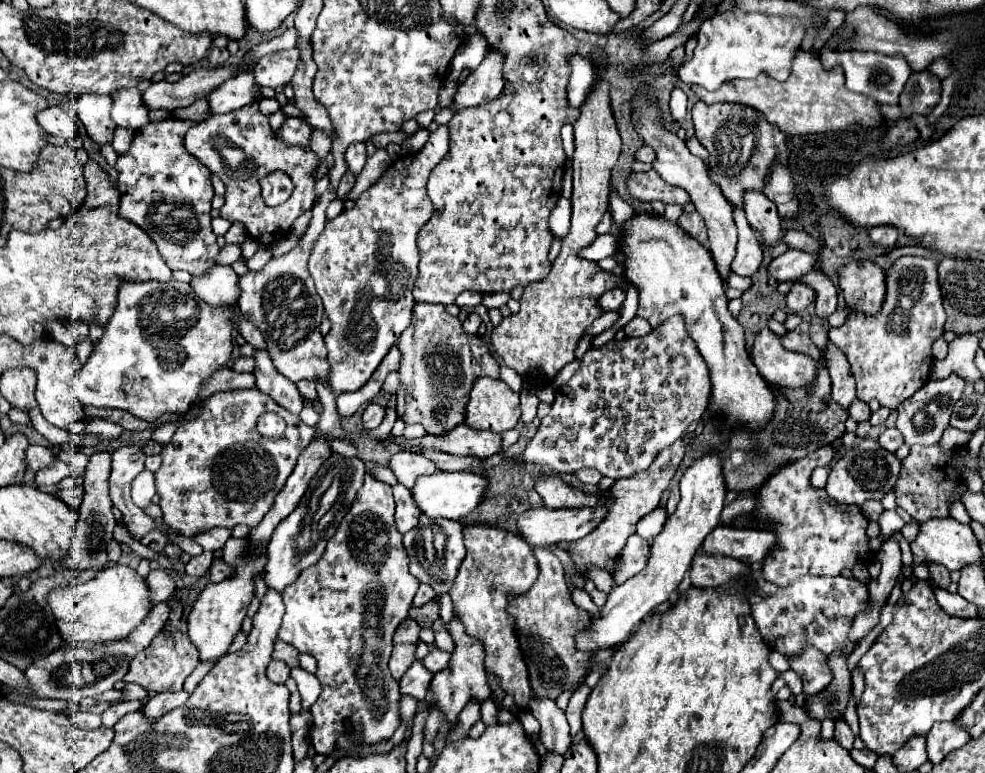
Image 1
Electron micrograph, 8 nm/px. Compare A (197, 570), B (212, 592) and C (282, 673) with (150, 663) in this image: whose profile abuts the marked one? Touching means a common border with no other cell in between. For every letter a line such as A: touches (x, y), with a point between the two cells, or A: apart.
A: apart
B: touches (193, 646)
C: apart

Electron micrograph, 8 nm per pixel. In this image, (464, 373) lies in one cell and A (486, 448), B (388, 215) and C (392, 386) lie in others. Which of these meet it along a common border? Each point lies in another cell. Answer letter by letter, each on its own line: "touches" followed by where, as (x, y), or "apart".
A: touches (445, 431)
B: touches (408, 324)
C: touches (400, 383)

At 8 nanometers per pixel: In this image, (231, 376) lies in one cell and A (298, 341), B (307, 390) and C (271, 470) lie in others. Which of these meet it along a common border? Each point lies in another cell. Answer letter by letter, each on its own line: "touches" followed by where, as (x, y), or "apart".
A: apart
B: apart
C: touches (228, 390)

